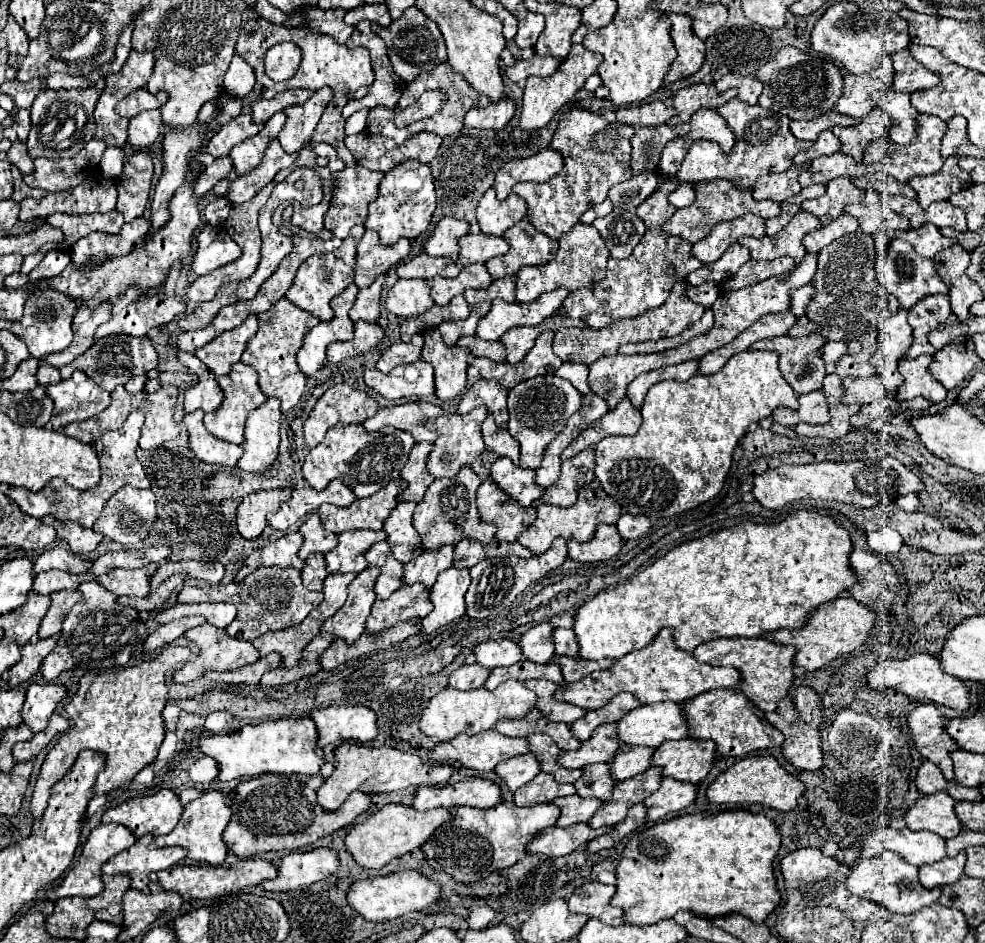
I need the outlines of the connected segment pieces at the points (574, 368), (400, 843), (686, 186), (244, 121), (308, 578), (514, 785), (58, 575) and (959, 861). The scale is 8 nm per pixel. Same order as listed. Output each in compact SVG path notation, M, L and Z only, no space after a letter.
M562 363L560 369L556 371L558 377L562 379L568 379L582 395L586 395L590 391L590 385L588 385L588 367L586 365L580 365L580 363Z
M386 805L378 809L374 815L370 815L368 819L364 819L362 823L354 823L354 827L346 833L344 845L358 865L368 867L368 869L380 869L392 859L418 849L422 841L426 841L438 829L438 825L446 821L450 821L450 813L448 809L442 809L442 807L416 811L414 807Z
M680 183L680 187L676 187L670 195L668 195L669 203L672 203L676 208L683 208L686 205L692 205L694 201L694 189L690 183Z
M244 111L240 117L232 119L228 125L224 125L210 141L208 141L208 153L212 157L224 157L230 153L230 149L248 139L254 137L258 131L262 129L260 123L252 121L252 115L248 111Z
M314 553L306 559L306 565L302 569L302 581L308 591L322 591L322 583L328 577L326 561L322 553Z
M526 753L498 763L494 767L494 773L502 779L502 783L510 791L516 791L518 787L526 785L534 775L540 773L540 765L532 753Z
M44 571L34 577L34 591L36 593L54 593L64 589L76 589L82 583L82 575L66 573L66 571Z
M962 851L956 857L944 857L942 861L936 861L934 865L922 865L920 867L920 883L926 889L946 885L946 883L950 885L964 875L964 863L966 863L966 855Z

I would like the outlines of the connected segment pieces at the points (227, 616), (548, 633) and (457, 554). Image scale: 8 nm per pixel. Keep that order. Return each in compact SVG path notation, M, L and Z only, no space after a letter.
M210 603L212 611L208 615L202 615L207 622L216 627L225 629L236 617L236 609L231 603Z
M544 621L532 629L528 629L522 639L518 641L522 655L532 663L548 663L554 657L554 643L552 643L552 627Z
M492 539L486 545L480 545L480 541L460 541L454 549L454 567L474 567L478 561L486 559L486 553L490 547L498 547L500 543Z

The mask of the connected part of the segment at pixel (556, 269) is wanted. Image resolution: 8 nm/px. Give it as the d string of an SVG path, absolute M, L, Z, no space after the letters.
M578 223L578 225L574 225L574 229L570 229L570 233L562 235L562 239L558 239L558 243L560 243L560 247L558 247L554 261L544 263L544 265L522 267L516 273L516 301L528 303L528 301L534 301L536 297L540 297L542 293L558 289L558 287L566 287L568 291L592 287L598 281L602 281L602 277L606 277L606 263L608 263L610 253L606 249L600 233L594 229L594 225Z

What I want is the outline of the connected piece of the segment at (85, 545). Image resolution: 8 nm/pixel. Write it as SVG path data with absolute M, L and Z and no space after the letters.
M44 517L42 523L52 525L60 539L66 539L70 545L70 551L76 555L86 555L96 549L96 545L102 541L102 533L94 529L86 529L80 525L74 525L74 521L58 521L54 517Z

